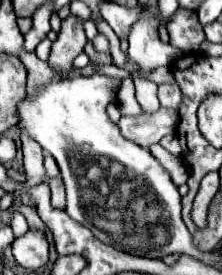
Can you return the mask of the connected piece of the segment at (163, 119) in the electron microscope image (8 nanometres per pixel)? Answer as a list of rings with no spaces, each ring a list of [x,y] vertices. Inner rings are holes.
[[[160,107],[156,113],[140,113],[138,117],[122,117],[118,121],[120,133],[144,149],[158,143],[164,135],[174,133],[176,125],[178,111],[166,107]]]

